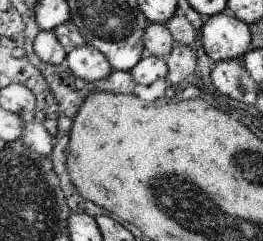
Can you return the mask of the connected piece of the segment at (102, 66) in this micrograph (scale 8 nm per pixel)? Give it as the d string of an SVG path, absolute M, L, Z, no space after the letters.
M83 45L83 47L77 47L77 49L69 51L65 61L67 61L69 69L79 79L83 79L85 83L95 83L99 79L109 77L109 69L111 69L109 59L91 45Z

